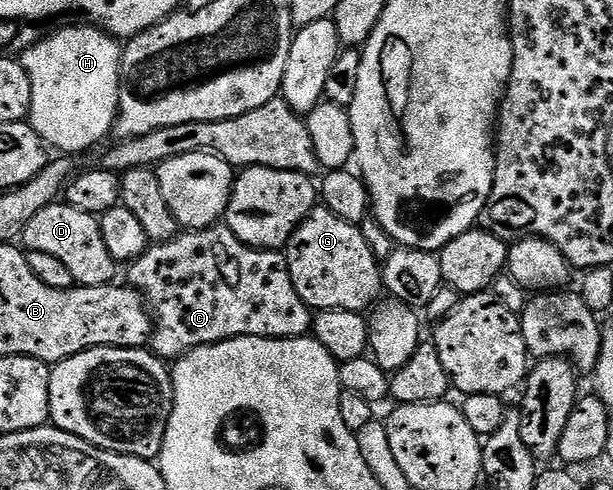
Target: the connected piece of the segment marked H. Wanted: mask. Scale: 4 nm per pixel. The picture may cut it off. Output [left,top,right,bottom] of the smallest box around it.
[22,26,122,154]

